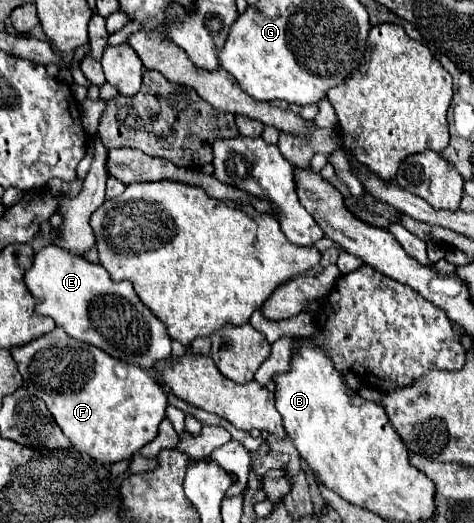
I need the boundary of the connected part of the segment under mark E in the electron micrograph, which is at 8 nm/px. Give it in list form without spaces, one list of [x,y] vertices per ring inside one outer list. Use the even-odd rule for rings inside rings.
[[[47,245],[35,253],[33,265],[25,271],[25,285],[37,301],[39,315],[51,317],[67,335],[91,343],[111,357],[143,369],[171,357],[171,339],[163,323],[143,307],[131,283],[115,283],[99,263],[91,263],[59,245]]]

